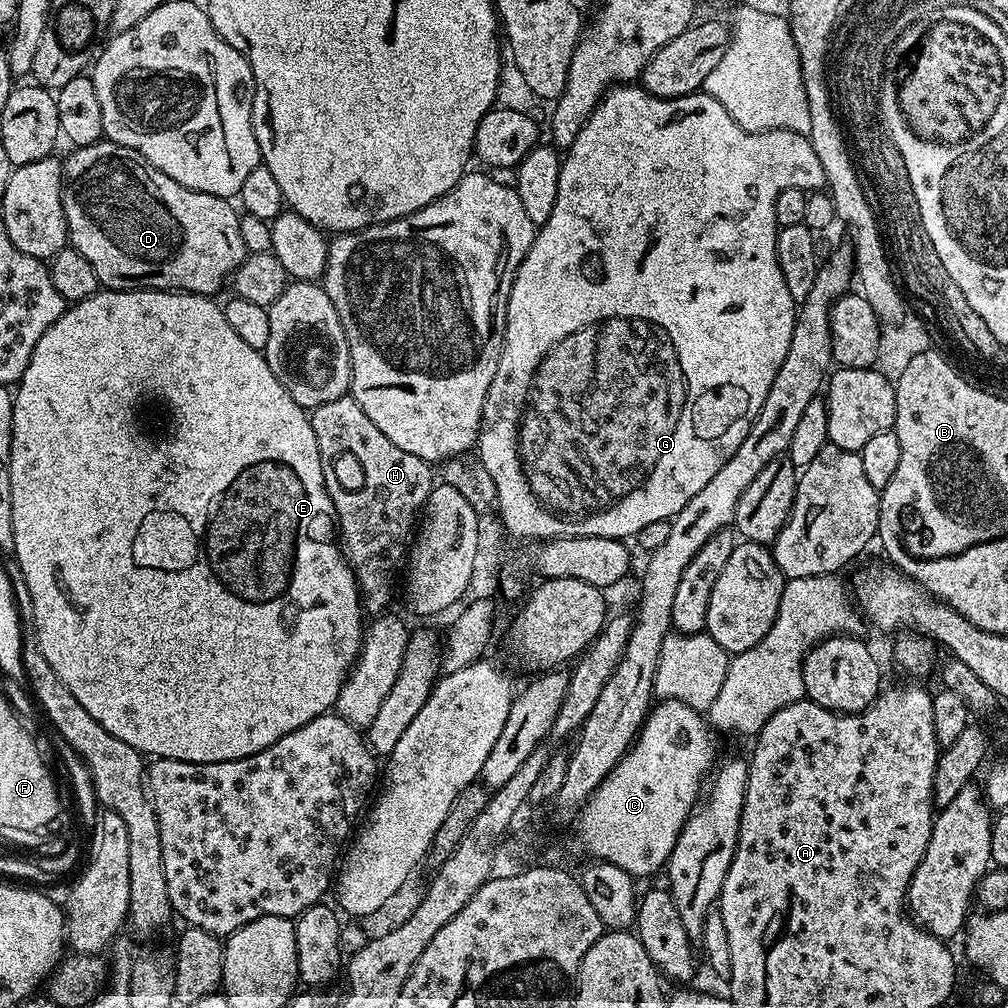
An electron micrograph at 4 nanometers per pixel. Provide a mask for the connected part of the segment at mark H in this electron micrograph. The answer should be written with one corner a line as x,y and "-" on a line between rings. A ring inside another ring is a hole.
351,394
311,409
310,419
321,460
330,462
338,454
354,454
354,458
362,462
362,470
366,470
362,490
351,493
352,504
336,504
338,540
356,573
363,607
367,611
369,608
372,614
383,613
392,600
396,579
399,581
405,571
418,517
425,511
433,490
433,465
394,446
394,442
370,422
366,410
358,406

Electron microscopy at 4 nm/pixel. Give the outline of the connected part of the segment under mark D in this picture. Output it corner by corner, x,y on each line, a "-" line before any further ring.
101,138
96,144
72,148
68,161
63,161
64,197
68,244
94,266
98,282
113,292
131,292
141,288
193,292
215,297
220,287
248,255
242,240
241,213
231,199
202,194
174,182
170,174
162,174
142,154
121,144

